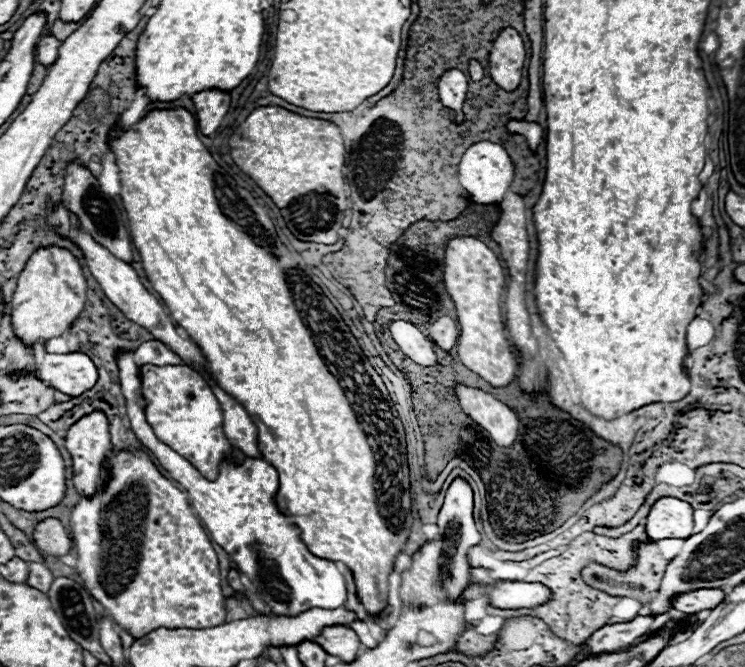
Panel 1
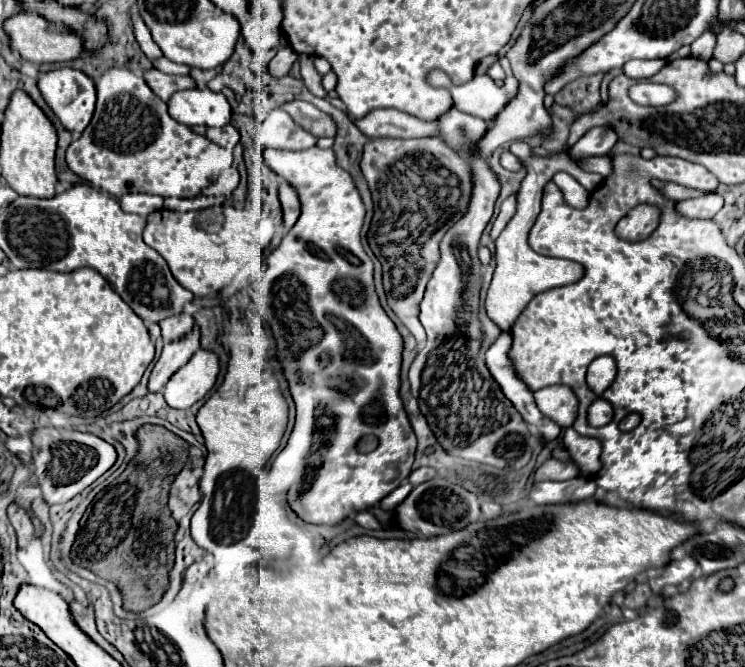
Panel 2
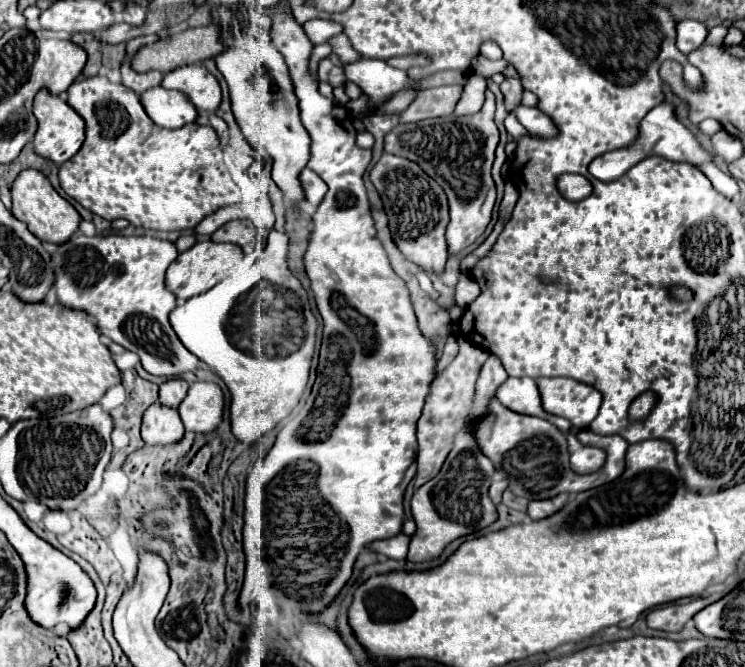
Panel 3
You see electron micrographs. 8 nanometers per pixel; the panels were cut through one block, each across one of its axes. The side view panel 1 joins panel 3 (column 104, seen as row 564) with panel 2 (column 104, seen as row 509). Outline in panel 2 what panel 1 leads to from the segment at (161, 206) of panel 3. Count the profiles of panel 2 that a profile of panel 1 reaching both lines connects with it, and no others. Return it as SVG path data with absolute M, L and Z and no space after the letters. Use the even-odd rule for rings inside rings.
M106 70L96 80L96 90L98 102L94 118L82 132L82 136L76 138L66 150L66 162L70 170L88 180L92 186L102 188L114 198L120 198L120 194L128 190L128 182L132 182L136 190L146 190L148 194L160 194L164 198L192 198L200 194L202 188L210 186L214 178L220 174L220 170L226 168L226 150L210 142L208 138L194 134L188 126L176 122L168 114L166 102L162 102L152 92L152 88L146 84L142 76L136 76L130 70Z

